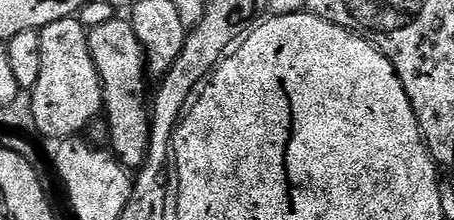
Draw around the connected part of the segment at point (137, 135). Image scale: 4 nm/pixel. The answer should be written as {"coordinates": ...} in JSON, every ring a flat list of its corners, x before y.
{"coordinates":[[118,16,89,30,89,47,95,60,95,68,101,77,101,88,105,92,104,113,109,114,109,138,113,141,112,153,117,155,121,165,136,172,145,163,149,151,149,116,151,102,145,98,147,63,145,49,135,34,132,21]]}

